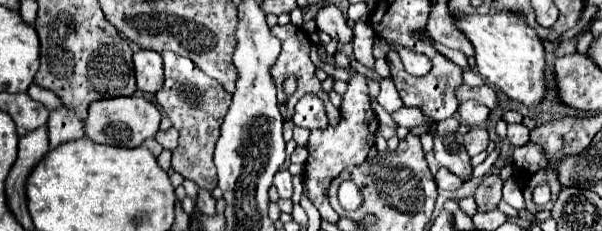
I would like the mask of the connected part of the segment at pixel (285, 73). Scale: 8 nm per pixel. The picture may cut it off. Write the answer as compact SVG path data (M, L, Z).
M288 23L284 27L276 25L272 29L272 33L282 43L282 53L276 61L276 65L272 67L272 77L274 77L274 83L276 83L278 91L282 89L282 83L288 77L294 77L298 81L298 91L294 95L308 95L308 93L318 95L322 99L324 107L326 107L328 121L338 123L338 119L340 119L338 109L330 101L324 101L326 93L322 91L320 81L314 75L316 65L310 59L310 39L308 39L308 35L292 23Z

